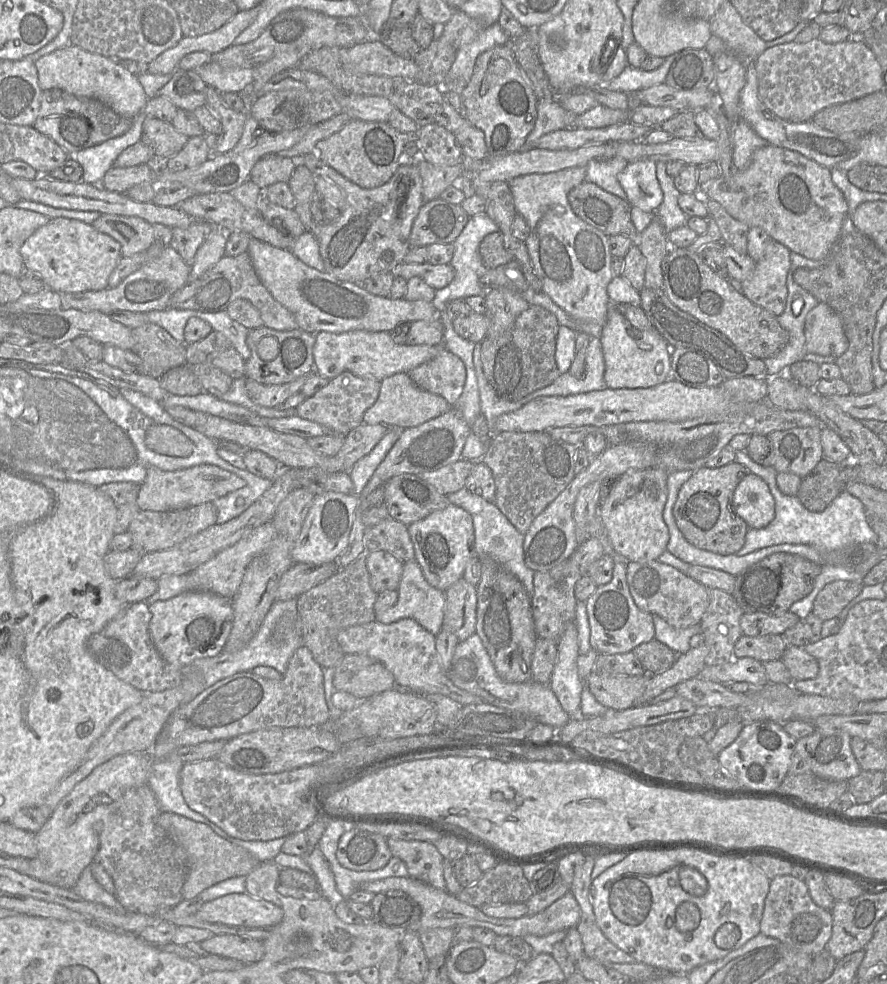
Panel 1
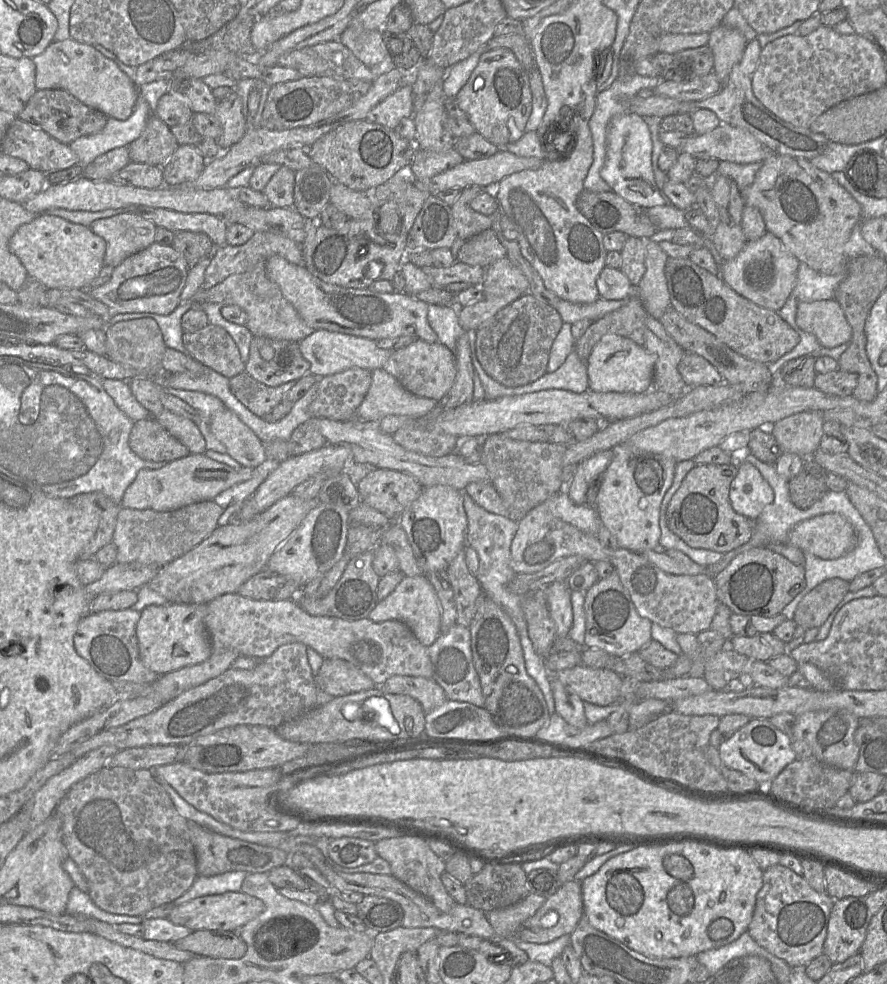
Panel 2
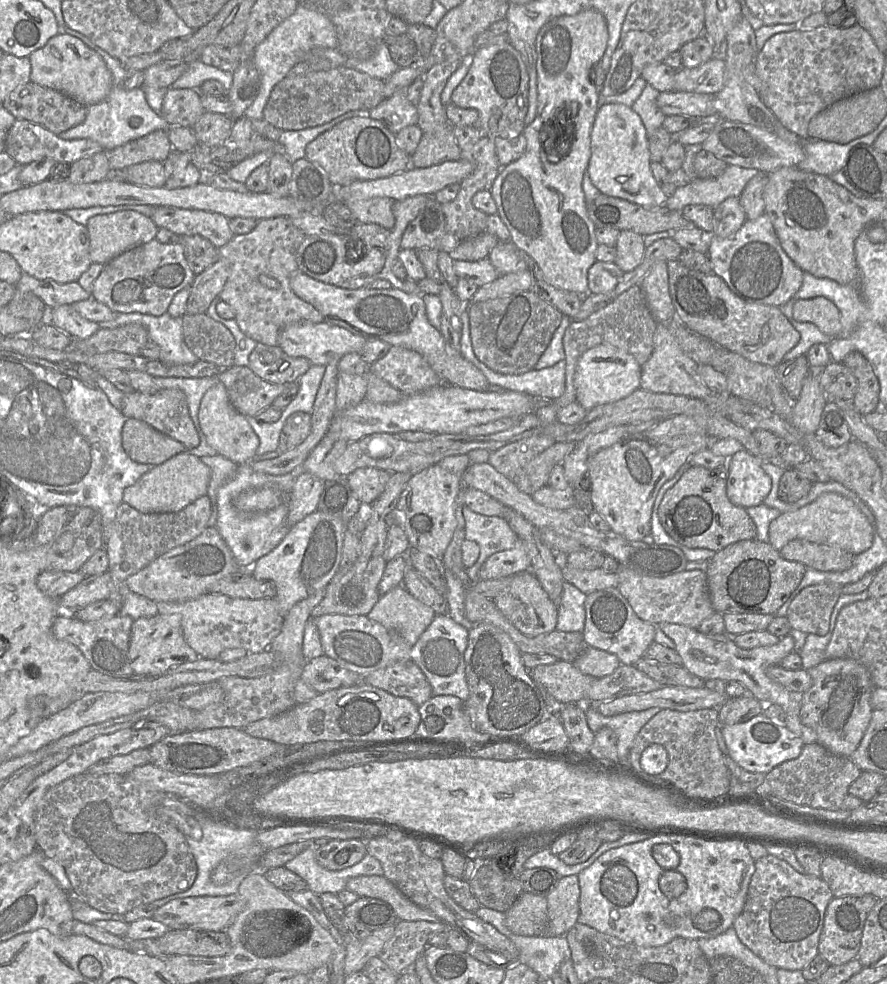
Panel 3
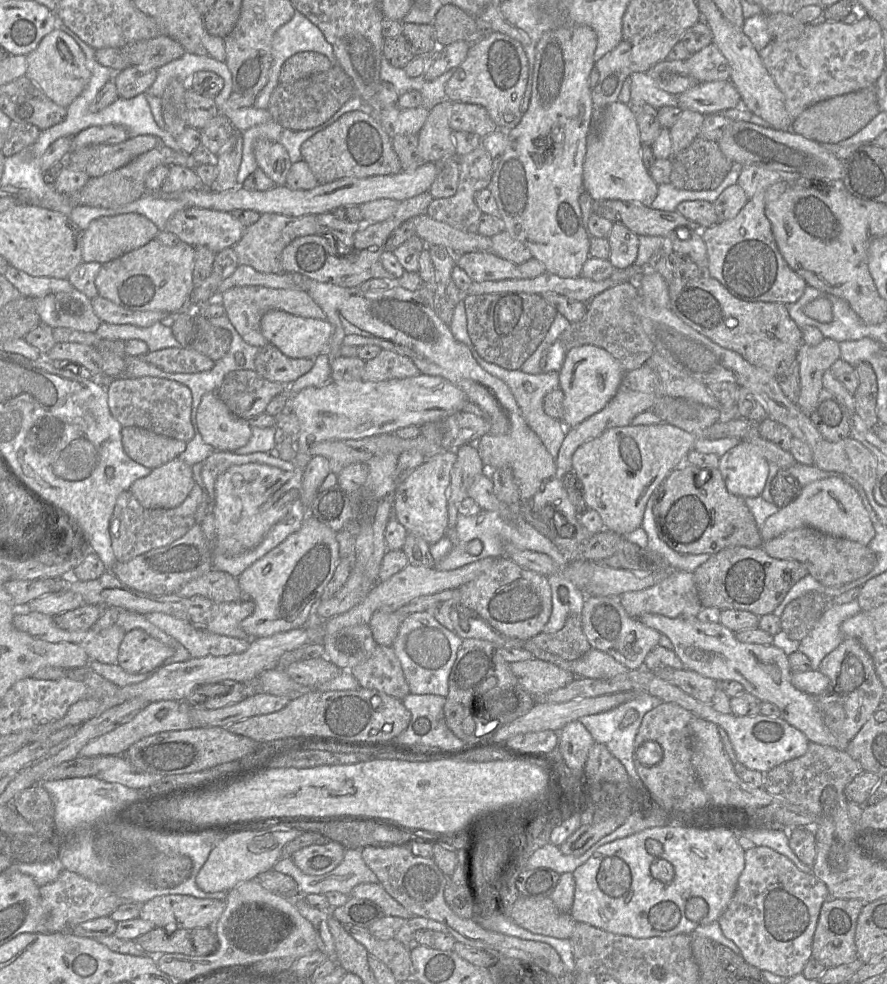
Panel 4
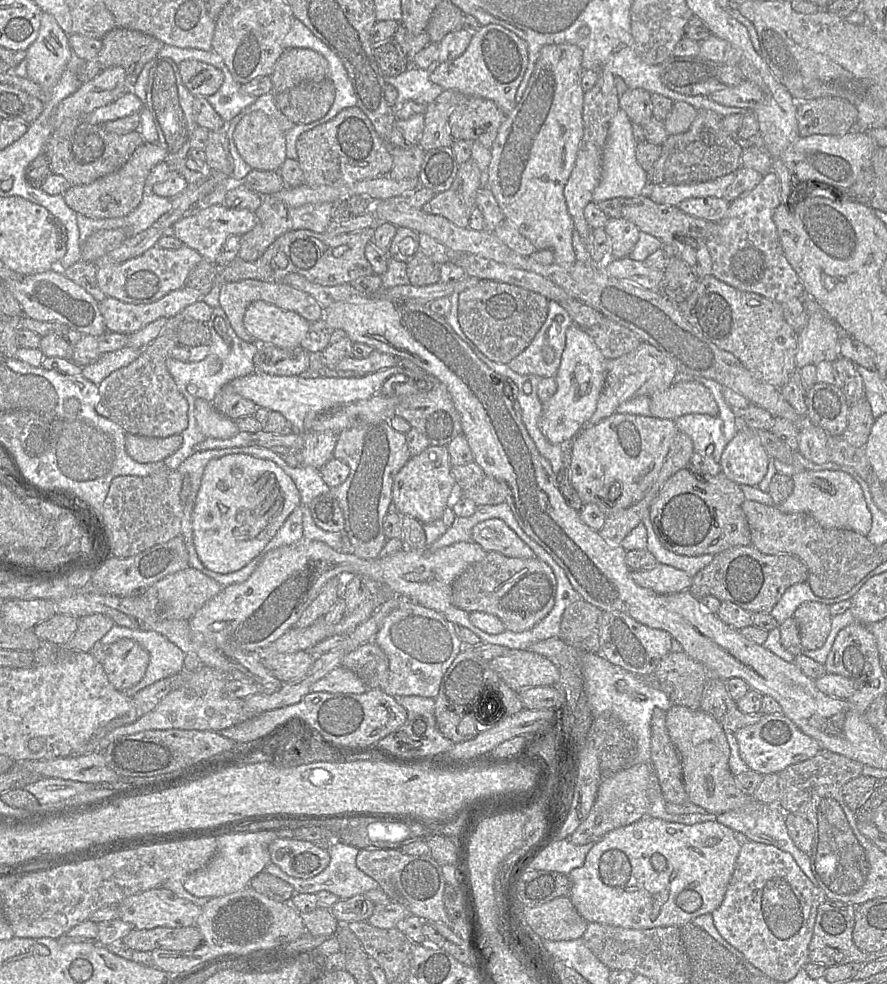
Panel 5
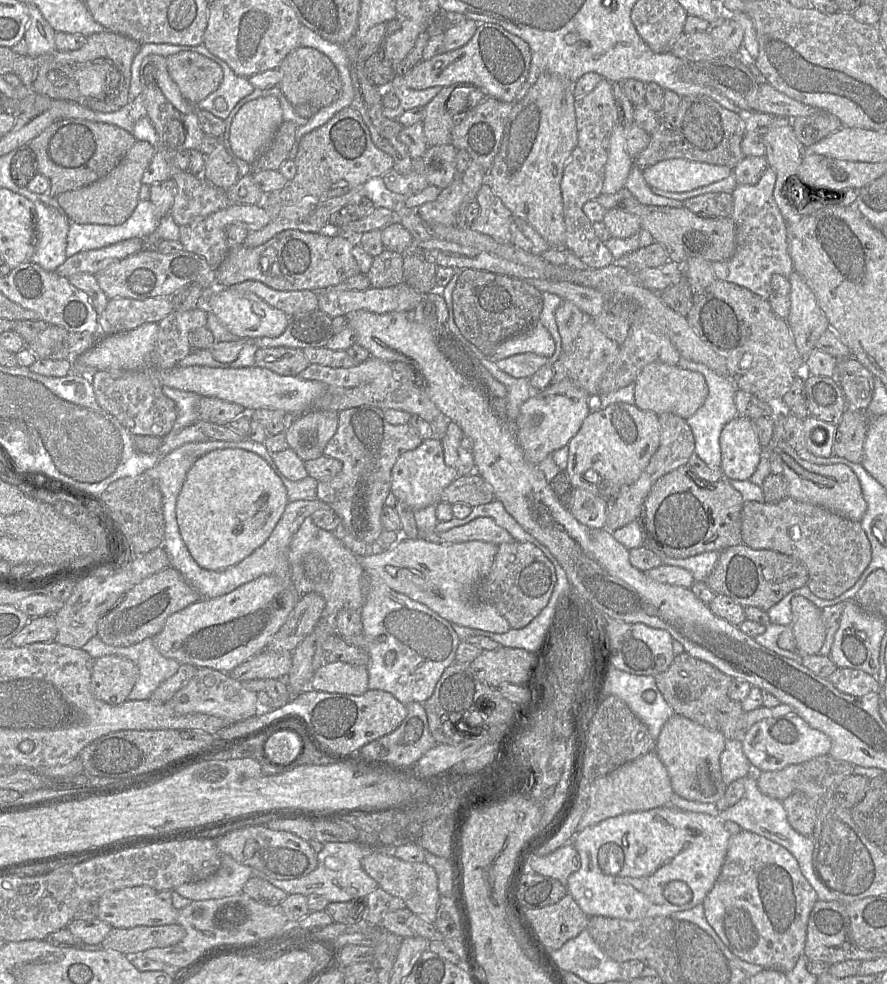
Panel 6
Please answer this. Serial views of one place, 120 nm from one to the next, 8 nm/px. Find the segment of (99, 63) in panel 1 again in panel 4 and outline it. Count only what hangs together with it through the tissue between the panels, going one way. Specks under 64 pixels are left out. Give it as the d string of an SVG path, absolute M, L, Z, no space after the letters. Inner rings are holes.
M59 28L48 33L37 48L26 56L26 77L57 105L68 107L79 97L90 79L85 54L76 41Z

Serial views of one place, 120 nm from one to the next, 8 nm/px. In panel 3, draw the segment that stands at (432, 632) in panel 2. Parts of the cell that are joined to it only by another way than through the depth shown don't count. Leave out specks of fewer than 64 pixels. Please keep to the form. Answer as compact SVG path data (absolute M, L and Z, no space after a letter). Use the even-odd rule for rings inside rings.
M402 584L380 595L367 614L370 620L398 633L411 646L435 616L433 608L416 599Z

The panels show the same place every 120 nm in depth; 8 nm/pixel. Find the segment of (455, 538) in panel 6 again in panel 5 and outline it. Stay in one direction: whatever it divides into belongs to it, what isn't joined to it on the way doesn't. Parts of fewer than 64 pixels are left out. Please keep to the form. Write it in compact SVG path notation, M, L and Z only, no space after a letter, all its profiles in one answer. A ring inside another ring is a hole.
M492 518L475 525L471 531L473 542L486 552L496 551L507 557L533 558L534 551L503 520Z

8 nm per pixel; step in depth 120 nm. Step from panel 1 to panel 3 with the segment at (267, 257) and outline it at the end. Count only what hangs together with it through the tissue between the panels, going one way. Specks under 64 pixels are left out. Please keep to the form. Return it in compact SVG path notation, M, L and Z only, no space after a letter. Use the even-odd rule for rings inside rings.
M301 271L291 276L290 287L299 298L322 314L324 322L346 328L367 340L378 339L417 351L442 382L479 392L488 389L490 384L484 374L448 345L440 330L429 323L422 295L408 294L394 287L345 289L314 279Z

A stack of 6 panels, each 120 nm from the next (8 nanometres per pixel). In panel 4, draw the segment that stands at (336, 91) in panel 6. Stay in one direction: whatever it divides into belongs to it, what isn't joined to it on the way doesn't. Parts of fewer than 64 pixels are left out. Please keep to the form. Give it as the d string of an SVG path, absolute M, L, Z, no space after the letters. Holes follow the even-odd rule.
M299 52L289 57L279 74L279 84L292 83L305 77L327 71L331 68L330 60L318 52Z

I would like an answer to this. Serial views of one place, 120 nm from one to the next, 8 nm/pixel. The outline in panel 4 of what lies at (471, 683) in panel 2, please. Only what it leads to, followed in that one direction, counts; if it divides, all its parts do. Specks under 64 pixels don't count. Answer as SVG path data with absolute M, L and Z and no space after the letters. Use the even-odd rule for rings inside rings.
M429 611L407 615L399 627L392 647L401 663L410 693L432 694L446 698L449 675L462 642L462 638L442 625Z

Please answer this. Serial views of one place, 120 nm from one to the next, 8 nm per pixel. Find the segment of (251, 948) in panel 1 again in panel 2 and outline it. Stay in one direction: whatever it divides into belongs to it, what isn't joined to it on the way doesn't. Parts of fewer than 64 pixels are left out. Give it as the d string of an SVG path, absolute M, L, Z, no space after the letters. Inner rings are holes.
M197 930L177 940L174 945L197 956L224 959L239 959L247 949L238 931Z

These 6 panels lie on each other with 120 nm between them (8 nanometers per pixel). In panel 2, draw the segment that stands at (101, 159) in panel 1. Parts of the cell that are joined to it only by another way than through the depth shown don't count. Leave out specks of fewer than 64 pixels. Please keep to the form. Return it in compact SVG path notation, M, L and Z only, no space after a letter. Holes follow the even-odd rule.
M139 95L127 120L109 117L101 132L80 137L70 143L69 147L78 157L78 165L83 169L98 156L115 148L127 147L140 137L151 114L147 102Z

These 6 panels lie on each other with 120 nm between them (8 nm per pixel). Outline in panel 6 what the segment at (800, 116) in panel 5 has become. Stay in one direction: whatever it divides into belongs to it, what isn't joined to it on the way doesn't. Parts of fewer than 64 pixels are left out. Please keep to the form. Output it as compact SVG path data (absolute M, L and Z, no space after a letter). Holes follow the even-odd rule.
M817 111L811 115L792 119L794 134L804 147L809 147L843 127L833 114Z

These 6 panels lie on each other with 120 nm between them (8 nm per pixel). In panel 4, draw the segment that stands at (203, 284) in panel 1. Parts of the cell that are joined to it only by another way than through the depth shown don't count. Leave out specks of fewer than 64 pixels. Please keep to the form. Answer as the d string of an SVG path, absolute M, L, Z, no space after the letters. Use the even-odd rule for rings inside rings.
M278 213L261 214L254 224L245 229L241 239L232 247L236 253L238 265L250 266L262 273L284 273L281 263L283 249L298 237L316 234L316 216L317 215L289 216ZM236 286L222 293L222 305L226 315L243 340L253 346L263 347L268 343L261 332L262 316L271 310L282 310L295 316L325 320L318 304L302 288L275 289L263 286Z

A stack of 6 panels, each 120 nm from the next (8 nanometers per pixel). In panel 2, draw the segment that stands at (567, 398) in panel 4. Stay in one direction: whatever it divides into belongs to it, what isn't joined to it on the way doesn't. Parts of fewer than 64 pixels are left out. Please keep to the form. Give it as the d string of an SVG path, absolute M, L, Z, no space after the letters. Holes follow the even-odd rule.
M606 334L586 360L589 389L595 392L643 393L653 388L656 356L645 347L616 334Z

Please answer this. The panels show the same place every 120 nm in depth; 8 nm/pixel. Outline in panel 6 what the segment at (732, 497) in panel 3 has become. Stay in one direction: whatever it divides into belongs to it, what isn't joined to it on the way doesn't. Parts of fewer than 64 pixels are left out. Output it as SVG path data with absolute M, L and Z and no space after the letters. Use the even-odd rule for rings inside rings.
M737 416L728 422L721 431L719 442L723 476L749 480L763 453L750 419Z

